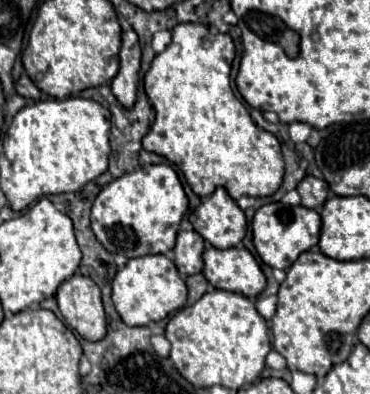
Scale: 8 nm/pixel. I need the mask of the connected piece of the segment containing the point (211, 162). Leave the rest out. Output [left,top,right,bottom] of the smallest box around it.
[143,23,283,201]

